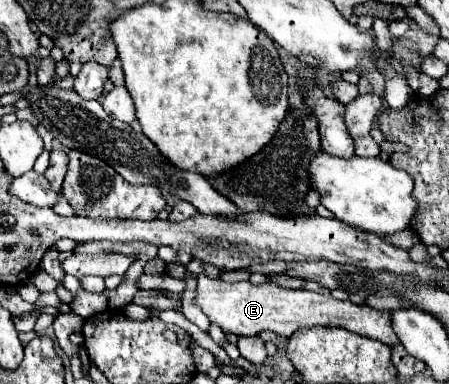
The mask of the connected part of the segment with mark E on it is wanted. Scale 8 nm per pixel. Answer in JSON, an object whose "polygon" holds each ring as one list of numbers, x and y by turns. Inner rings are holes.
{"polygon":[[206,275,198,277,196,289,196,305,204,311,210,323,218,325,224,333,234,333,238,337,244,335,258,335,262,331,274,331,280,337,290,337,300,327,346,327,358,335,378,339,386,345,396,345,398,337,390,327,390,313,376,311,368,305,354,305,352,301,338,301,332,295,320,295,306,289,294,291,274,283,252,285,250,281,228,283,222,279,210,279]]}

